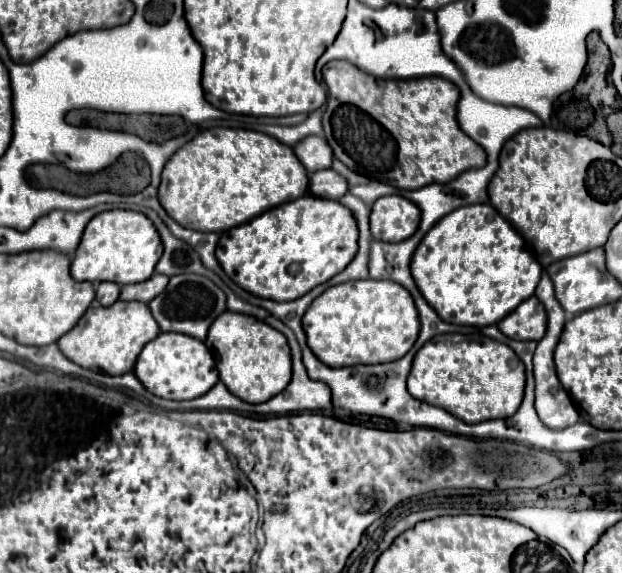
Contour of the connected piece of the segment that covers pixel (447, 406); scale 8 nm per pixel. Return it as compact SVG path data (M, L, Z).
M439 334L415 354L407 390L413 398L435 404L467 424L507 418L517 412L523 400L525 366L517 354L483 334Z

